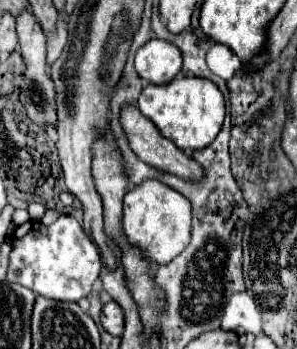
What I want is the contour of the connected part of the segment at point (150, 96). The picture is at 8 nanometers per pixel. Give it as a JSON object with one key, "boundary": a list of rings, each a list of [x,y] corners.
{"boundary":[[[177,77],[165,85],[151,83],[139,95],[137,107],[157,125],[163,137],[173,141],[179,149],[201,149],[209,145],[217,137],[225,117],[223,93],[213,81],[203,77]]]}

